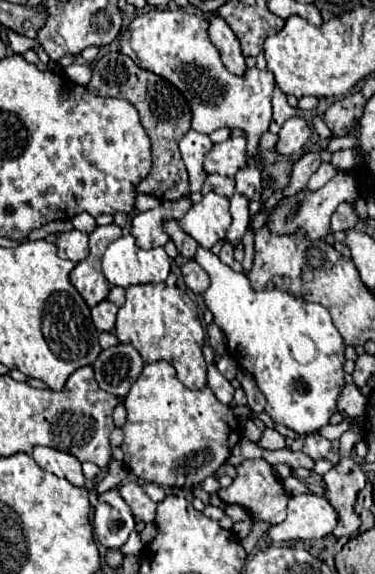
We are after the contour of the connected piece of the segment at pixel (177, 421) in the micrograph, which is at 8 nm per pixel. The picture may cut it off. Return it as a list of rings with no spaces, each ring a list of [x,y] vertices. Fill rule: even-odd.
[[[157,361],[151,365],[145,365],[139,379],[133,383],[131,391],[127,393],[123,401],[127,409],[127,423],[123,425],[123,463],[143,481],[157,483],[163,489],[169,487],[185,487],[191,483],[199,483],[201,479],[213,475],[231,455],[231,449],[241,439],[239,423],[233,421],[233,411],[229,405],[223,405],[215,399],[209,387],[203,387],[199,391],[187,389],[175,375],[175,369],[167,361]]]

